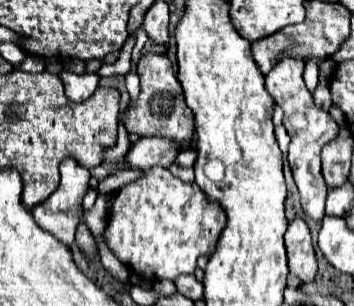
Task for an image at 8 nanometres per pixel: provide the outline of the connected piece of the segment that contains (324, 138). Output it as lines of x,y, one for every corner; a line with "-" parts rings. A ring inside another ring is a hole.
284,58
266,74
266,90
274,98
274,102
284,110
284,128
290,134
290,148
288,148
288,164
294,174
294,182
302,196
304,212
314,218
324,218
324,202
326,202
326,184
320,172
320,150
338,134
338,124
330,116
328,110
322,110
314,104
312,94
304,86
302,80
304,62
294,58

